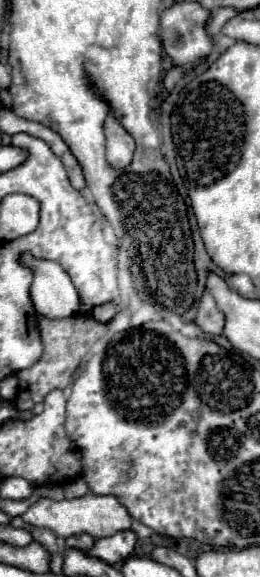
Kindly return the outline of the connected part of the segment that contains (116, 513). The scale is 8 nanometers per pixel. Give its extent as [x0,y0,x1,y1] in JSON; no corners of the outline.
[22,494,132,538]

